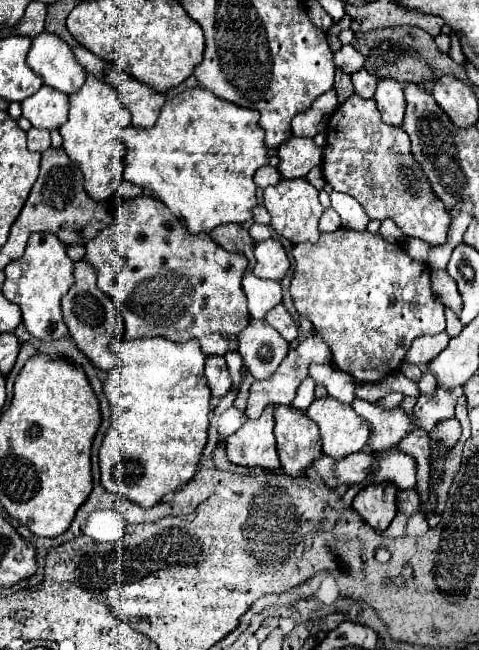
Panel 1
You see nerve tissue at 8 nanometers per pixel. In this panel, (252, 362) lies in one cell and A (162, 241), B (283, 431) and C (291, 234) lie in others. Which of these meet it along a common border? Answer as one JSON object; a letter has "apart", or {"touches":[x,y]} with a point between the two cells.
{"A":{"touches":[240,331]},"B":"apart","C":"apart"}

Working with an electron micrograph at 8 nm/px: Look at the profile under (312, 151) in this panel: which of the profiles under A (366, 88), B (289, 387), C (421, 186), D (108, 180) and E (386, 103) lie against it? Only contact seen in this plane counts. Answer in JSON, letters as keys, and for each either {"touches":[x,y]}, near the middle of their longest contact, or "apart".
{"A":"apart","B":"apart","C":{"touches":[321,155]},"D":"apart","E":"apart"}

